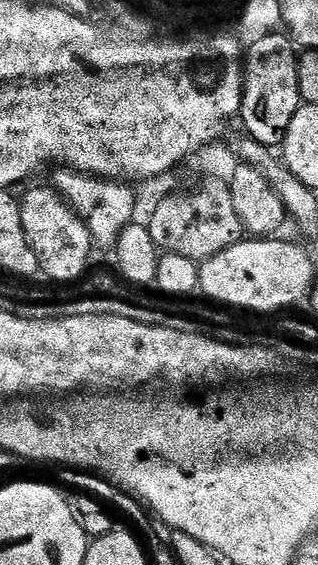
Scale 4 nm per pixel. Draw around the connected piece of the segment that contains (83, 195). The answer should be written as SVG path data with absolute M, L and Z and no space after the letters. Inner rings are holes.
M68 168L58 169L56 173L51 179L53 189L69 203L69 207L83 220L83 224L87 224L94 243L98 247L116 247L117 238L123 228L134 225L135 222L133 213L137 210L137 198L129 187L132 185L121 180L96 178L94 174L81 174Z

